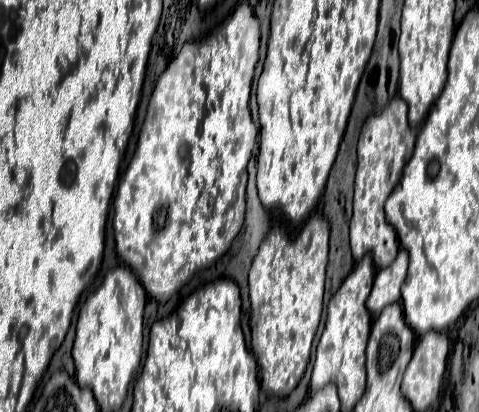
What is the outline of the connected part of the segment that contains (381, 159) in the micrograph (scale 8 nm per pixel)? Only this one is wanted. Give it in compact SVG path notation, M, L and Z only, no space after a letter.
M392 98L378 114L366 118L358 138L358 170L354 186L354 214L350 222L350 250L354 262L360 262L364 254L372 254L376 268L386 268L398 254L396 230L384 218L384 202L392 188L398 184L404 164L410 160L416 132L408 124L408 106L402 98Z

